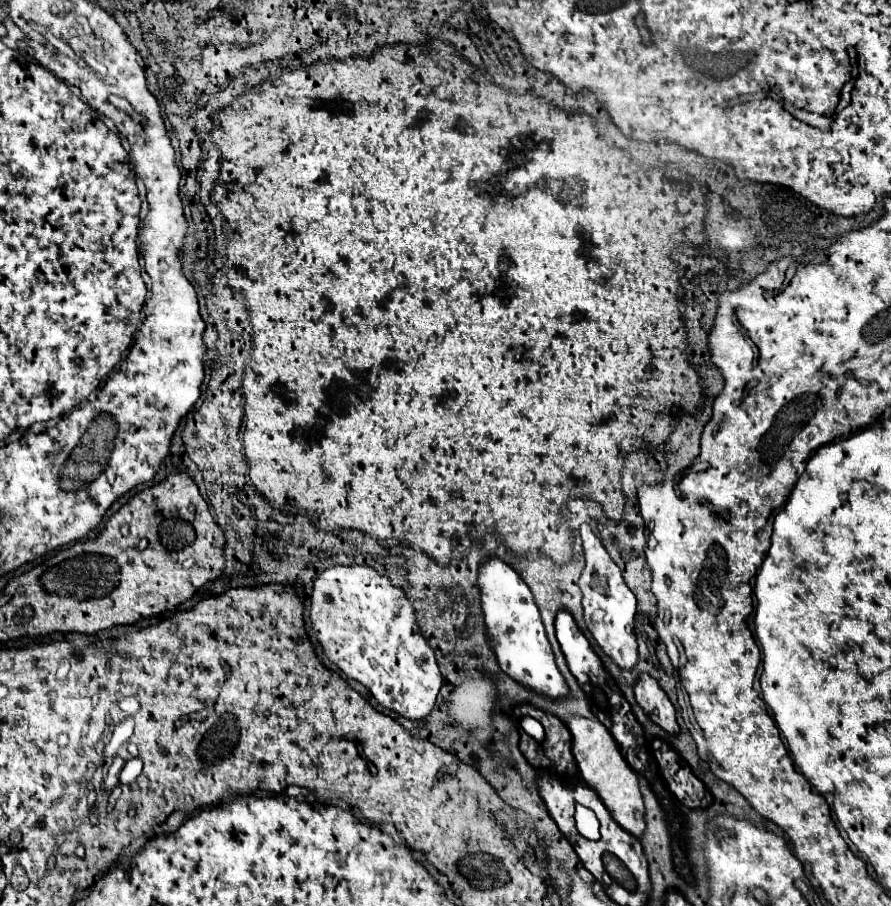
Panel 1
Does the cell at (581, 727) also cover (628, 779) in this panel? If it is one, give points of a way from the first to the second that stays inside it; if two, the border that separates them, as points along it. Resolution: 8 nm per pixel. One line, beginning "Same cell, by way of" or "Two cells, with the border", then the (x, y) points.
Same cell, by way of (593, 738), (600, 744)

